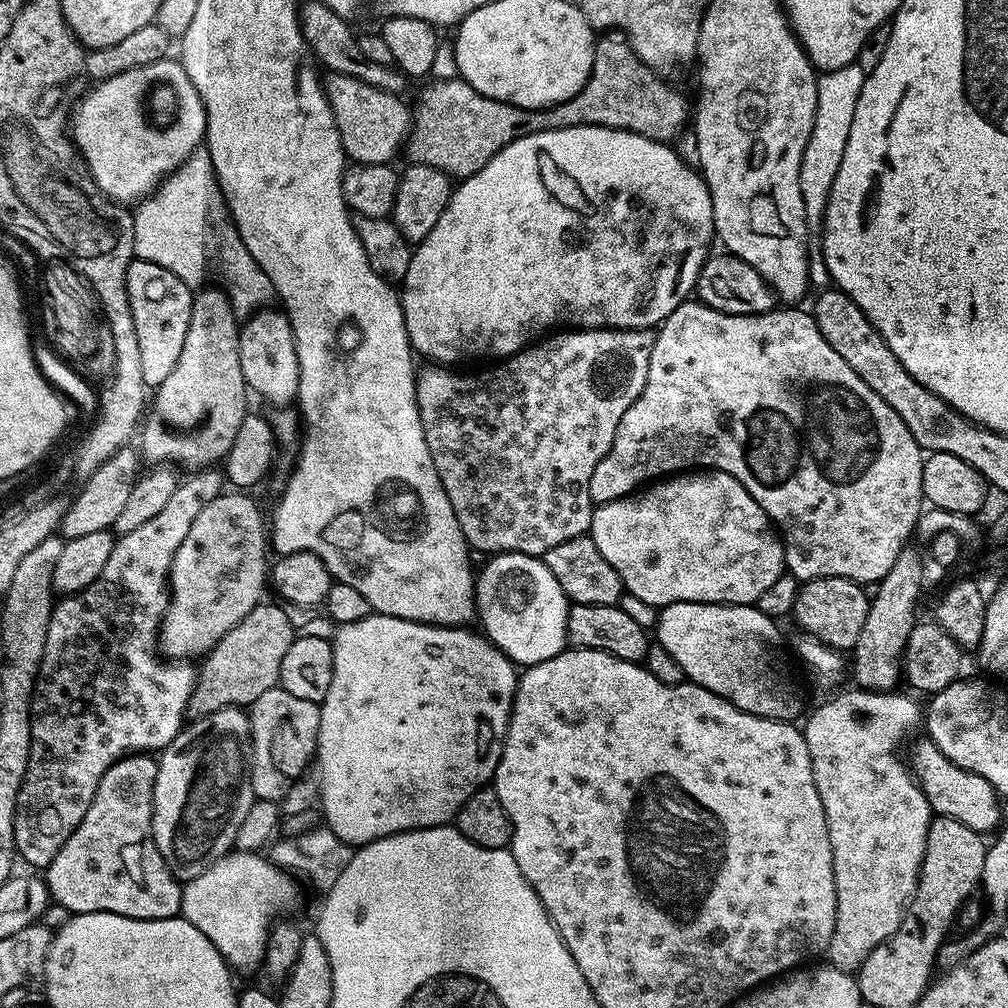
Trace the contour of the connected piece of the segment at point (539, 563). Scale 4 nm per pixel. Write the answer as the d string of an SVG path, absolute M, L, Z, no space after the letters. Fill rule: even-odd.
M497 552L484 564L484 569L479 569L476 576L476 615L478 617L479 627L482 629L483 635L492 641L492 645L498 650L502 650L512 663L517 666L527 666L529 664L537 664L538 662L546 662L546 658L554 658L559 652L563 652L569 647L568 643L568 610L570 601L566 593L563 592L562 586L558 584L558 578L554 576L544 564L543 559L539 556L527 556L521 552Z

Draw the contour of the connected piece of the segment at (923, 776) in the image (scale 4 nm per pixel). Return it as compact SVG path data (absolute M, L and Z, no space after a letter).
M921 738L913 746L912 760L910 756L910 771L915 776L917 786L922 790L926 802L932 807L936 816L949 816L962 822L962 826L970 826L970 830L981 834L997 831L998 825L1001 823L1001 821L999 822L1001 801L998 799L996 791L990 786L990 782L986 782L986 778L982 778L970 770L962 770L962 766L950 762L950 758L946 758L946 754L942 754L942 750L938 750L934 741Z

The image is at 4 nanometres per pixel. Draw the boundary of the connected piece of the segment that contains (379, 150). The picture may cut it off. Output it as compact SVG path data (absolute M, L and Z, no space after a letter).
M332 74L326 80L326 95L328 105L336 116L336 125L342 138L344 155L349 161L357 165L362 164L388 164L396 156L396 151L401 151L402 145L408 139L408 130L412 126L413 113L396 96L391 96L391 91L375 88L372 84L362 82L357 76L341 76Z

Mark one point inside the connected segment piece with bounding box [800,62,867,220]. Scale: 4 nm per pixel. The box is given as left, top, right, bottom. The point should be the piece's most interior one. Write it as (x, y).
(837, 93)

